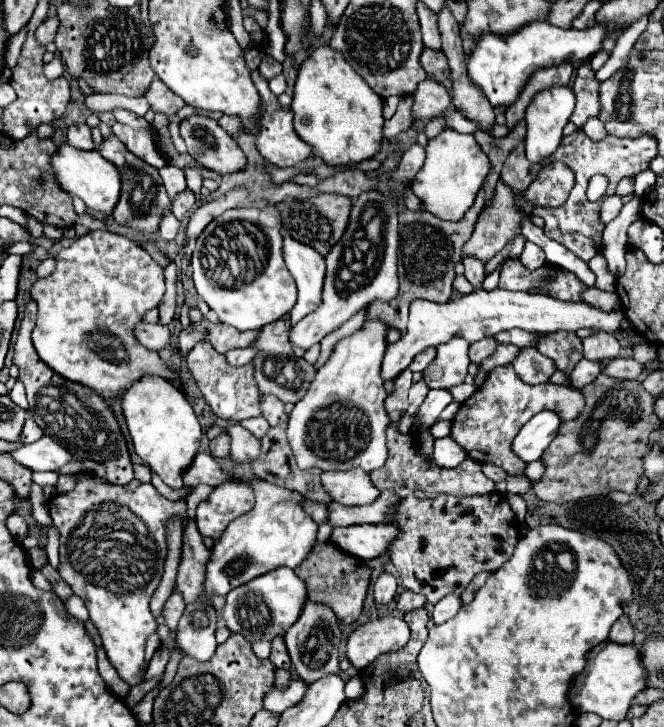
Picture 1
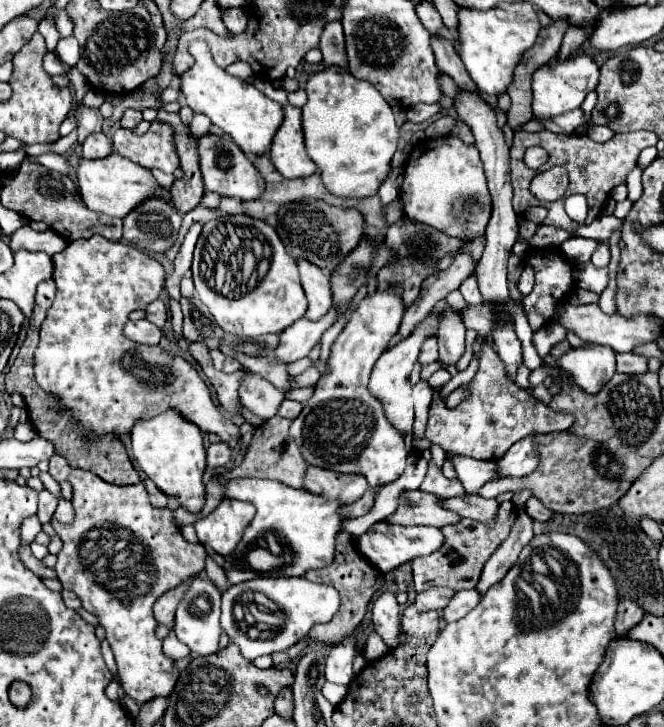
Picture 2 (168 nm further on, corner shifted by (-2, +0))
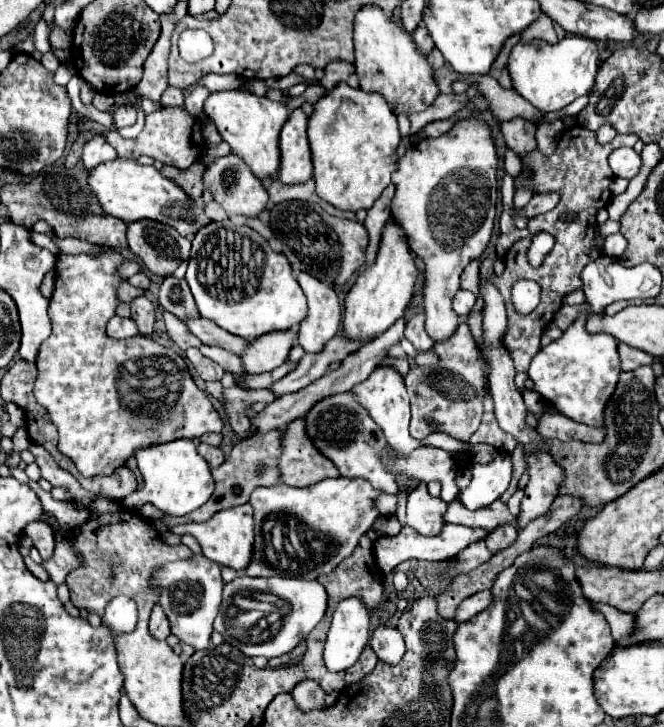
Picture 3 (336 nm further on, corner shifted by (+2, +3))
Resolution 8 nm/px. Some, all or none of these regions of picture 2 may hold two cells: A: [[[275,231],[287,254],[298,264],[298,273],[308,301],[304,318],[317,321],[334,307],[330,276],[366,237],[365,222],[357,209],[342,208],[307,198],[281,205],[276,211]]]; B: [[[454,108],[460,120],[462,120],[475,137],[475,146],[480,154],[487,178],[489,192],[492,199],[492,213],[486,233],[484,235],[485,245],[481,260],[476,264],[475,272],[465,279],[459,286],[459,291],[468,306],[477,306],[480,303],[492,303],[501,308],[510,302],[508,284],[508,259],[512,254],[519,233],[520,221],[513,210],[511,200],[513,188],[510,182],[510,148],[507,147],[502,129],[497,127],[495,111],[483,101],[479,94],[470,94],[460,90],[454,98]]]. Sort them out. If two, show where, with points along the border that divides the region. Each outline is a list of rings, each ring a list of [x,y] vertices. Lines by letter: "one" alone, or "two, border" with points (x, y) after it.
A: two, border (296, 262), (299, 259), (305, 259), (329, 276)
B: two, border (474, 274), (478, 288), (482, 302)

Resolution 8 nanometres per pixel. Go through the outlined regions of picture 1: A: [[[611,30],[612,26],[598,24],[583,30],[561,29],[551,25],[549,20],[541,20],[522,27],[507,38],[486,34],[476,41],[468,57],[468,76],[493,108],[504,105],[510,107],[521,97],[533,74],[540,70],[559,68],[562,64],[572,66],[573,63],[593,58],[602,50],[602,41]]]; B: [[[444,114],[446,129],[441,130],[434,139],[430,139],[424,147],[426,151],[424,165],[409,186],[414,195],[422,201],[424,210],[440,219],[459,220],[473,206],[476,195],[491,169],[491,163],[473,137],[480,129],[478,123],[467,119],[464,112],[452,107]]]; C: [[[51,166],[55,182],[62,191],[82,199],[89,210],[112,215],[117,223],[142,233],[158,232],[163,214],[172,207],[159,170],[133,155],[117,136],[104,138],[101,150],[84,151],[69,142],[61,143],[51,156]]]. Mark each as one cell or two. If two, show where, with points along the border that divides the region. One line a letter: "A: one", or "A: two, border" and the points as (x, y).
A: one
B: two, border (446, 128), (450, 127), (459, 132), (472, 134)
C: two, border (99, 150), (116, 169), (119, 176), (120, 188), (118, 198), (110, 214)

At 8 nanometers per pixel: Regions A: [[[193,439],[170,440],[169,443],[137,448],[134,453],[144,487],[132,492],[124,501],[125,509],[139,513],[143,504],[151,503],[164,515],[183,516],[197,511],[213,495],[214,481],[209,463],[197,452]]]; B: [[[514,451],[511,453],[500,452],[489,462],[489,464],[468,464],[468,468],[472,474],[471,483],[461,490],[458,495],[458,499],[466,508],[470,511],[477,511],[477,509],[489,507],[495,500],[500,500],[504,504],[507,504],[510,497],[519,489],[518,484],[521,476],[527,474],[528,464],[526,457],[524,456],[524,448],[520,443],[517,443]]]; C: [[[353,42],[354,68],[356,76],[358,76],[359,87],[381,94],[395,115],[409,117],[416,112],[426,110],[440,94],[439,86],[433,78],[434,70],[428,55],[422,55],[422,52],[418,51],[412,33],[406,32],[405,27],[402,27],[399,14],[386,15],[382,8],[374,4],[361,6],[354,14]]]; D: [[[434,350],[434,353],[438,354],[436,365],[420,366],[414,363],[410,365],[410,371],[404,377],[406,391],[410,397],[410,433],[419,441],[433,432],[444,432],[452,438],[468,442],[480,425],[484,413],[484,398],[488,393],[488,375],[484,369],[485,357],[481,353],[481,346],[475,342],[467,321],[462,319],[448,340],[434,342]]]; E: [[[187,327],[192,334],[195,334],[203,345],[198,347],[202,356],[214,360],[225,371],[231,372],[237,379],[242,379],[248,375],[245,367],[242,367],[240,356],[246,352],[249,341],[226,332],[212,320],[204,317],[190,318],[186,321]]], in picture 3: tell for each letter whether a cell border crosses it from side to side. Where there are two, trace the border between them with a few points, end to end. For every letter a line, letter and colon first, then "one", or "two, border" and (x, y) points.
A: one
B: two, border (510, 453), (513, 469), (508, 486), (499, 498)
C: one
D: one
E: two, border (203, 345), (223, 347), (239, 356)

